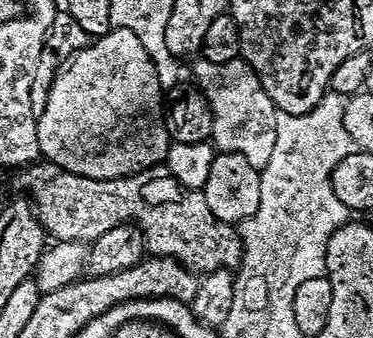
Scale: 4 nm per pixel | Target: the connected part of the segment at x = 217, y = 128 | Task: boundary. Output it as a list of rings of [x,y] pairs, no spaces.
[[[200,57],[195,64],[194,85],[203,93],[213,112],[210,141],[216,151],[245,156],[245,160],[249,160],[253,168],[262,170],[265,164],[269,164],[269,156],[273,156],[273,140],[277,140],[277,111],[265,88],[261,88],[257,72],[253,72],[253,68],[249,68],[242,57],[229,60],[225,64],[213,64]]]

